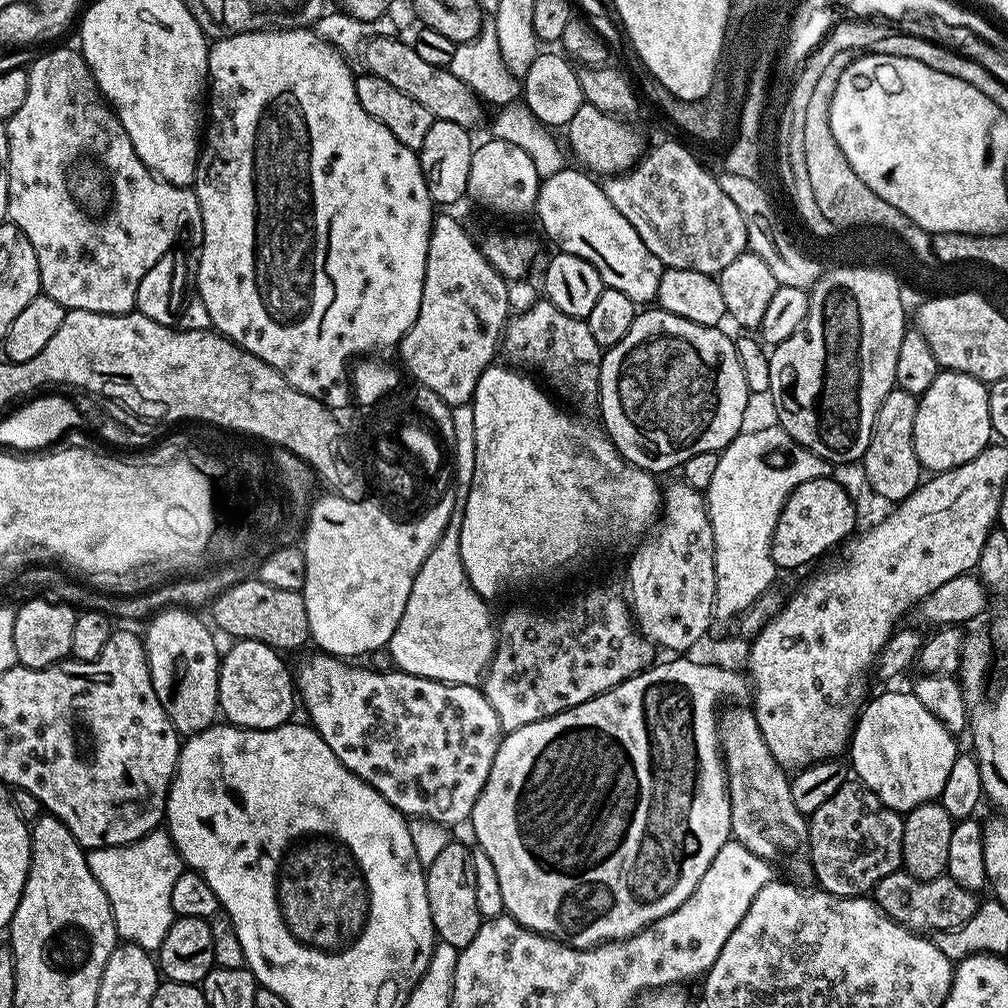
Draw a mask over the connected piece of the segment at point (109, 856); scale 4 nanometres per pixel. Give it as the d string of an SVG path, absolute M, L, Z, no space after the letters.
M167 827L155 828L136 843L123 844L121 848L93 848L87 858L90 874L94 874L98 886L102 886L102 894L110 902L117 937L155 953L176 919L170 897L182 871L180 855Z

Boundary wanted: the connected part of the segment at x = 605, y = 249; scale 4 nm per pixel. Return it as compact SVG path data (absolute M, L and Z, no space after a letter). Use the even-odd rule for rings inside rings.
M565 166L561 172L541 179L534 216L540 219L545 234L559 251L578 254L578 258L586 258L598 270L605 288L622 290L638 306L651 305L665 270L663 262L646 250L642 238L638 238L638 230L614 210L603 187L595 184L587 171L576 168Z

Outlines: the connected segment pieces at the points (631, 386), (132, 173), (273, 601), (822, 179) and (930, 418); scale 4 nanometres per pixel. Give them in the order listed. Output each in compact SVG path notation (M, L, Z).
M652 306L637 311L630 330L603 353L598 397L598 409L604 419L602 428L620 455L635 468L653 474L679 469L694 454L723 452L745 427L744 415L750 399L746 374L742 374L735 339L720 331L719 327L707 328Z
M52 48L44 52L33 64L27 65L29 88L26 90L26 102L6 122L8 133L8 214L7 219L26 238L30 238L30 246L34 246L34 254L38 254L38 270L40 271L40 287L43 295L54 298L64 309L90 310L103 316L117 316L123 312L131 312L136 306L138 282L146 278L146 270L162 258L162 254L173 251L176 239L188 220L188 212L199 213L200 204L196 200L195 191L191 187L179 188L170 182L161 180L156 173L144 165L142 158L134 150L122 122L112 111L111 104L100 94L96 79L84 60L83 52L72 48Z
M245 578L227 588L210 605L211 612L211 623L231 638L257 640L284 654L302 647L304 643L307 645L310 640L310 622L306 618L303 595L294 590L278 590L278 586L266 586L266 582L259 578Z
M846 52L837 54L831 59L827 69L823 71L822 78L815 84L814 94L811 95L811 101L807 105L806 120L803 123L806 175L810 177L810 190L814 190L814 202L818 202L818 210L822 210L822 214L826 214L826 218L832 216L830 220L832 224L835 220L844 220L840 227L844 230L859 230L863 220L882 222L886 219L885 204L878 198L878 194L874 194L874 190L870 190L870 186L866 186L862 182L862 178L858 178L858 174L854 174L854 170L850 170L850 164L846 162L842 150L838 150L838 142L834 142L834 134L830 134L828 111L830 110L830 102L834 98L834 86L838 86L838 78L842 78L842 70L846 70L846 66L853 58L853 53Z
M940 371L916 405L914 454L918 454L921 469L939 474L962 466L989 447L993 436L988 388L984 383L970 374Z

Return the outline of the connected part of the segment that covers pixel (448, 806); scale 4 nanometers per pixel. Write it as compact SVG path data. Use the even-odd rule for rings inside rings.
M315 654L309 660L304 660L294 672L294 684L298 689L299 699L302 701L302 708L308 711L307 719L311 727L316 729L316 733L323 738L326 746L334 750L334 754L358 778L362 778L390 806L394 806L399 812L404 813L405 817L417 820L433 820L435 824L453 826L469 819L474 810L474 802L478 802L478 794L482 794L482 786L486 786L486 778L490 778L490 766L494 766L494 756L498 754L498 746L502 739L502 729L498 722L498 714L494 714L494 706L485 698L483 691L475 684L443 684L430 678L418 678L414 674L406 674L399 670L373 670L371 667L355 668L355 663L345 662L343 659L327 654Z

